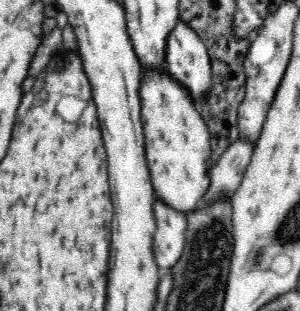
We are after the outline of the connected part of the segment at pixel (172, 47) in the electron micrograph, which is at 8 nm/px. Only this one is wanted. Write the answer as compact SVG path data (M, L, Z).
M178 19L166 43L164 71L186 88L195 103L202 102L213 85L210 56L196 31Z

